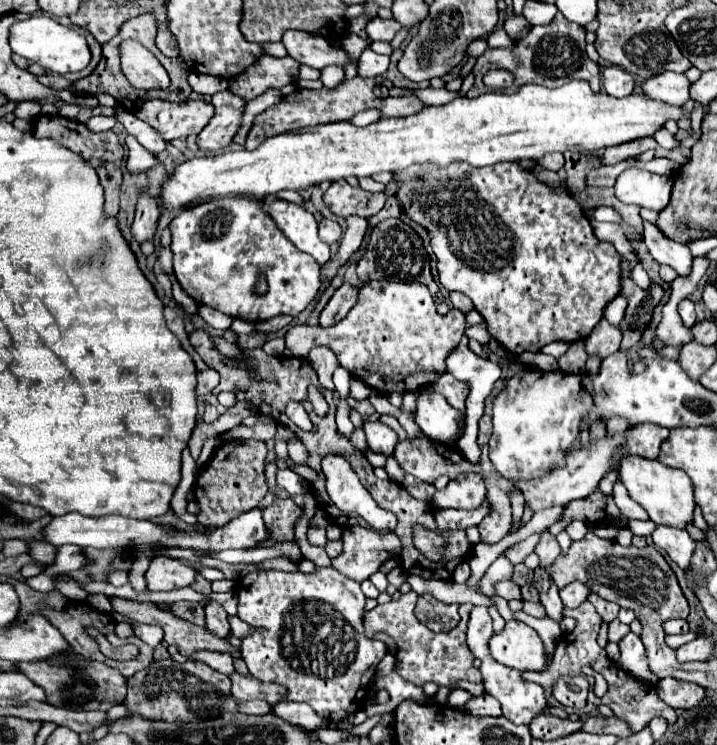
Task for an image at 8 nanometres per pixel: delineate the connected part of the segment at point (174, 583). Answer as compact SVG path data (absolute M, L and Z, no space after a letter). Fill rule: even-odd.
M156 557L150 563L144 577L146 577L148 591L172 591L172 589L188 587L194 581L196 571L180 563L178 559Z

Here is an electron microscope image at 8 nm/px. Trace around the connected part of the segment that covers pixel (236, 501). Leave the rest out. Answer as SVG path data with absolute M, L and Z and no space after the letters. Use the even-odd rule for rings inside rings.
M222 441L212 455L208 467L204 467L194 485L194 499L200 507L198 523L204 527L220 527L236 519L240 513L254 509L264 499L268 485L264 475L264 457L268 449L260 441ZM198 487L202 493L198 493Z

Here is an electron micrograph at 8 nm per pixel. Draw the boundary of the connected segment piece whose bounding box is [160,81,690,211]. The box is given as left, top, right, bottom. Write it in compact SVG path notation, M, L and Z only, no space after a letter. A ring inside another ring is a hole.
M570 81L568 85L562 85L558 89L546 89L542 85L522 85L518 91L514 93L502 93L502 91L494 91L494 93L486 93L486 95L480 95L476 99L468 99L468 97L458 97L454 99L452 103L448 105L442 105L442 107L426 107L422 113L418 115L410 115L410 117L394 117L394 119L380 119L368 127L354 127L350 125L348 121L342 121L342 123L328 123L328 125L318 125L318 127L304 127L304 129L298 129L298 131L290 131L290 133L284 133L284 135L276 135L272 139L266 139L258 149L254 151L246 151L246 149L240 149L240 151L226 151L226 153L220 153L216 157L198 157L198 159L190 159L182 165L176 167L176 171L170 175L170 179L164 183L164 189L160 193L160 199L162 199L162 209L168 211L168 209L176 209L176 207L186 207L186 205L192 205L196 201L202 201L202 199L212 199L212 197L226 197L226 195L252 195L252 197L266 197L266 195L276 195L278 191L282 189L292 189L292 191L302 191L310 185L316 185L316 183L322 183L324 179L328 181L338 181L338 179L346 179L350 175L354 177L370 177L374 173L380 173L380 171L394 171L394 169L404 169L404 167L410 167L410 165L416 165L416 163L438 163L438 165L448 165L452 161L468 161L470 165L474 167L484 167L484 165L494 165L498 161L520 161L520 159L540 159L542 155L546 153L552 153L552 151L558 151L558 153L564 153L564 151L576 151L576 153L594 153L594 151L600 151L600 149L606 149L606 147L612 147L612 145L620 145L620 143L628 143L628 141L634 141L634 139L642 139L642 137L652 137L656 131L664 129L666 121L674 119L682 119L684 115L690 117L690 113L686 113L682 107L672 107L664 101L656 101L644 93L632 93L628 97L612 97L608 93L594 93L590 89L590 85L586 81Z

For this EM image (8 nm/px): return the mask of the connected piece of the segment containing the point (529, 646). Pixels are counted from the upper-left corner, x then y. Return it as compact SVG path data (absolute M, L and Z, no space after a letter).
M508 621L504 631L492 637L490 653L498 663L520 671L544 671L548 663L538 633L520 621Z

